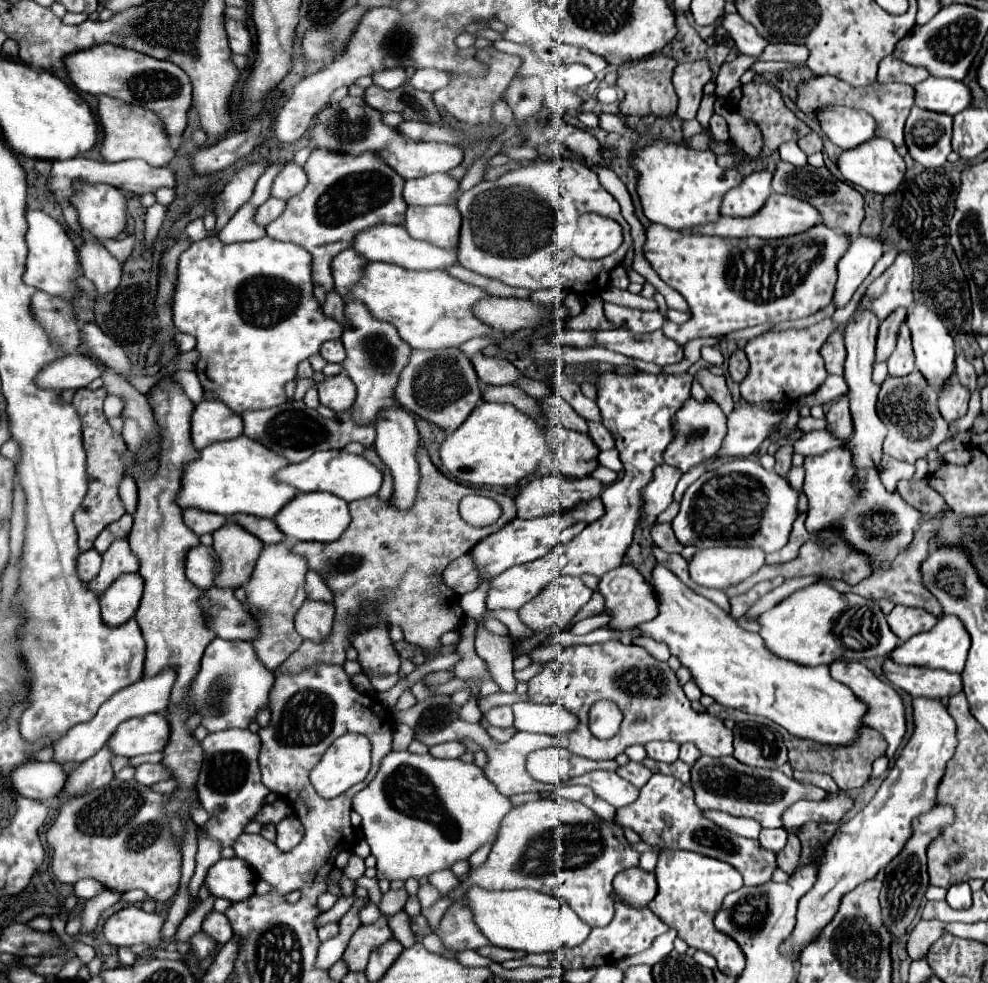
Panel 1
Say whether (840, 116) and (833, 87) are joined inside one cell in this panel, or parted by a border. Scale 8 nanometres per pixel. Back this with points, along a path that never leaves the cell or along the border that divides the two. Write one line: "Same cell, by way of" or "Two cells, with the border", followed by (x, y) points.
Two cells, with the border (815, 114), (816, 109), (830, 105), (861, 109), (869, 116), (872, 116), (877, 123), (876, 135)

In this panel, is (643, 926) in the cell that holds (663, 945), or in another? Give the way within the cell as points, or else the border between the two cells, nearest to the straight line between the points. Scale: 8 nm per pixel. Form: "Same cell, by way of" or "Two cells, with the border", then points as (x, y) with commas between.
Two cells, with the border (617, 962), (649, 949), (652, 946), (654, 940), (658, 936), (666, 933), (671, 928)

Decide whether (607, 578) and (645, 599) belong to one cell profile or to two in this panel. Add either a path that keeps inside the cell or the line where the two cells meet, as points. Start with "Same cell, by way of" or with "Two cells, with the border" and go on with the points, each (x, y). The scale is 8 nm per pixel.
Same cell, by way of (623, 573), (635, 580)

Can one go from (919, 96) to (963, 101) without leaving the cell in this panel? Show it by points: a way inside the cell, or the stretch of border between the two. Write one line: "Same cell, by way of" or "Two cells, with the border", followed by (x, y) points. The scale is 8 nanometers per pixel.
Same cell, by way of (964, 95)

